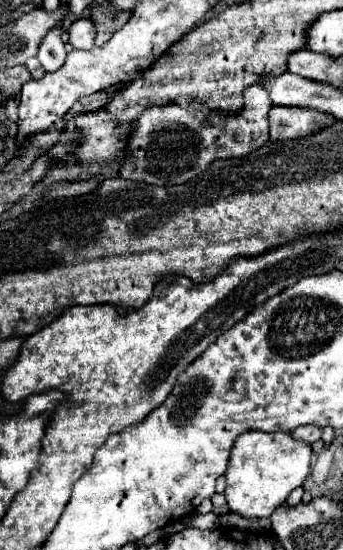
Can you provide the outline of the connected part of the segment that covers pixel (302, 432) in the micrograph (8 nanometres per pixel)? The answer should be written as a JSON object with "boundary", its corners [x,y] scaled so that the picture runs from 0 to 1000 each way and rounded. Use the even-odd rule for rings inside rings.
{"boundary":[[[880,775],[880,778],[863,778],[863,782],[851,785],[851,793],[857,793],[863,800],[880,800],[880,804],[892,804],[892,807],[910,807],[910,804],[933,800],[933,789],[939,789],[939,782],[921,778],[921,775]]]}

